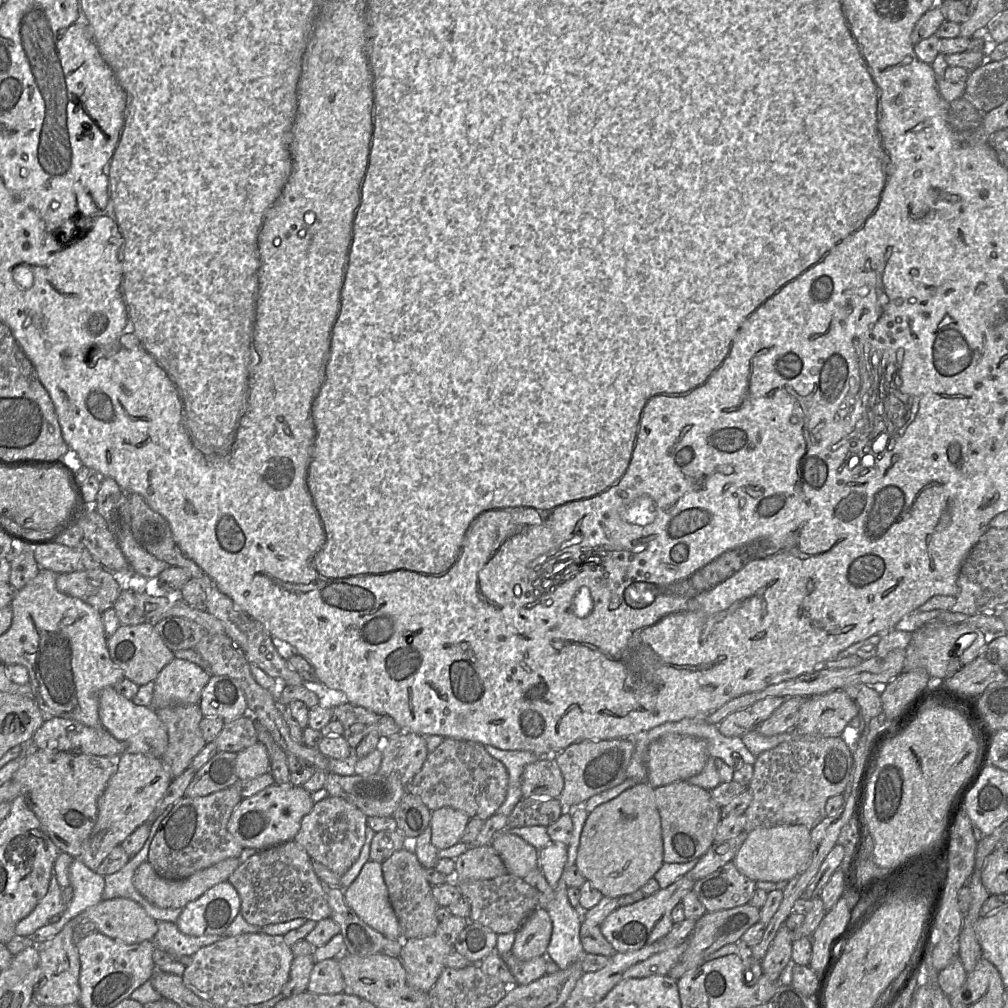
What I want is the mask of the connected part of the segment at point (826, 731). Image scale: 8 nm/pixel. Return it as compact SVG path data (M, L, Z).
M843 690L830 691L805 699L798 711L795 731L803 736L841 736L858 714L858 706Z

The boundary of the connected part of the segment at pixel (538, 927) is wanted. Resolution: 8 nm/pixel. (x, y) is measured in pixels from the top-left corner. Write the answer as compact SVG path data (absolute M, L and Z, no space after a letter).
M538 907L516 932L511 952L521 960L544 956L551 934L551 918L545 909Z

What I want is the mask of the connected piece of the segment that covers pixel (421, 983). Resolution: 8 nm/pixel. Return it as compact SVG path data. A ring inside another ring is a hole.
M435 935L403 940L399 960L406 971L408 984L428 993L446 968L446 958L453 951L453 947Z

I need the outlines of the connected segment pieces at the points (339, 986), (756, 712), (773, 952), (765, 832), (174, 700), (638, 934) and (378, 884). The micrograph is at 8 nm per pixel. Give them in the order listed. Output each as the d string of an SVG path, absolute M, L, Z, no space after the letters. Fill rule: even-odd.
M338 958L326 959L314 964L307 991L316 995L343 993L344 979Z
M771 696L753 705L728 715L717 726L726 737L742 737L765 721L785 700L783 697Z
M784 923L778 929L775 938L761 961L763 973L767 975L771 981L778 981L782 971L791 960L791 953L791 931Z
M804 825L757 828L748 834L733 859L736 868L754 882L790 881L802 873L812 860L811 830Z
M174 658L154 680L152 705L164 708L174 705L199 704L210 674L197 664Z
M685 875L679 877L673 884L660 889L651 896L634 904L619 907L610 913L599 926L602 935L612 945L615 952L626 953L639 950L664 938L672 929L671 912L681 902L683 896L693 890L695 882Z
M369 860L356 880L344 890L347 905L386 939L401 940L398 919L390 904L381 863Z

